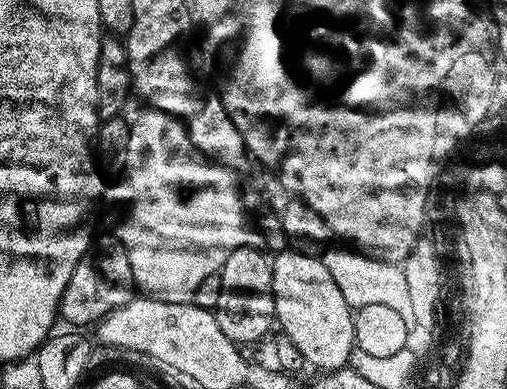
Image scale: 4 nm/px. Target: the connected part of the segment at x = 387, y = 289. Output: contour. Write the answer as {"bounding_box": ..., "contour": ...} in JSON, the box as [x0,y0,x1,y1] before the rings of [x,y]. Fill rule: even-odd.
{"bounding_box":[321,248,417,329],"contour":[[[327,248],[321,256],[321,261],[328,269],[330,279],[336,282],[343,294],[346,302],[353,310],[358,310],[367,305],[387,305],[391,306],[396,313],[400,314],[406,328],[410,329],[417,323],[411,298],[409,298],[409,288],[406,282],[406,275],[399,264],[392,264],[382,261],[380,257],[375,257],[365,252],[351,249],[330,249]]]}

